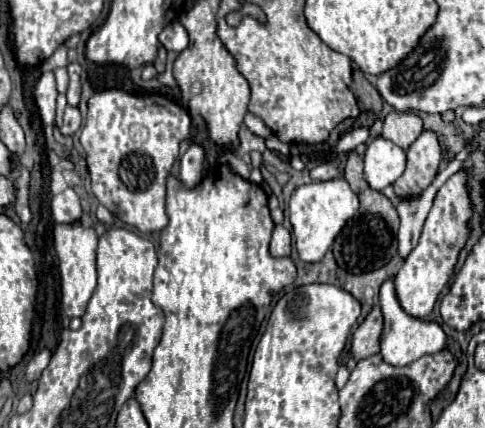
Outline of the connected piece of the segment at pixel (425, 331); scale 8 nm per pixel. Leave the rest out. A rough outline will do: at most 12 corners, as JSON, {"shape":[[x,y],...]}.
{"shape":[[394,280],[380,288],[382,358],[406,366],[448,348],[432,320],[404,312]]}

